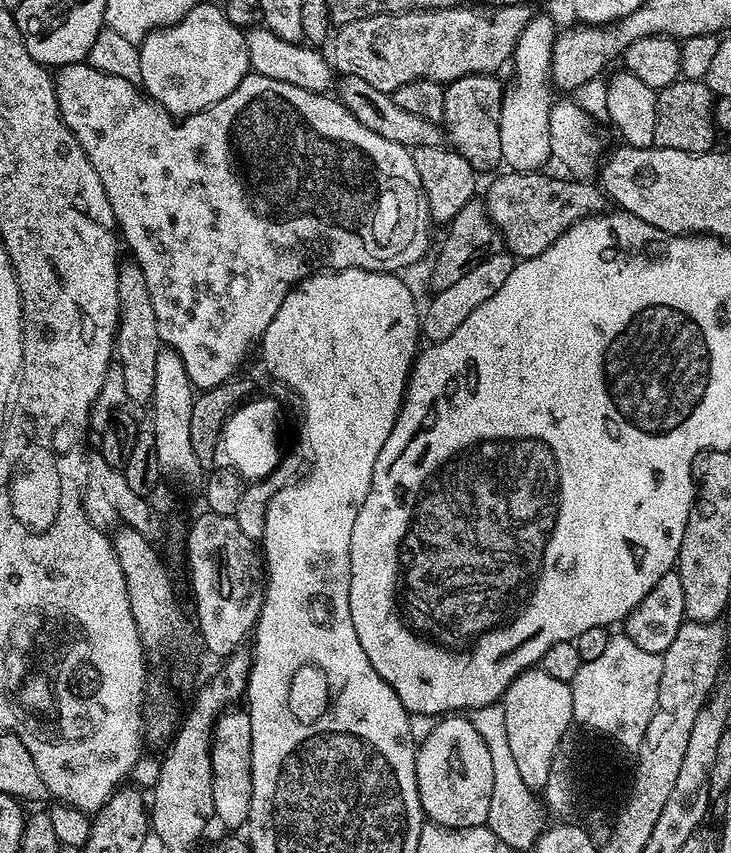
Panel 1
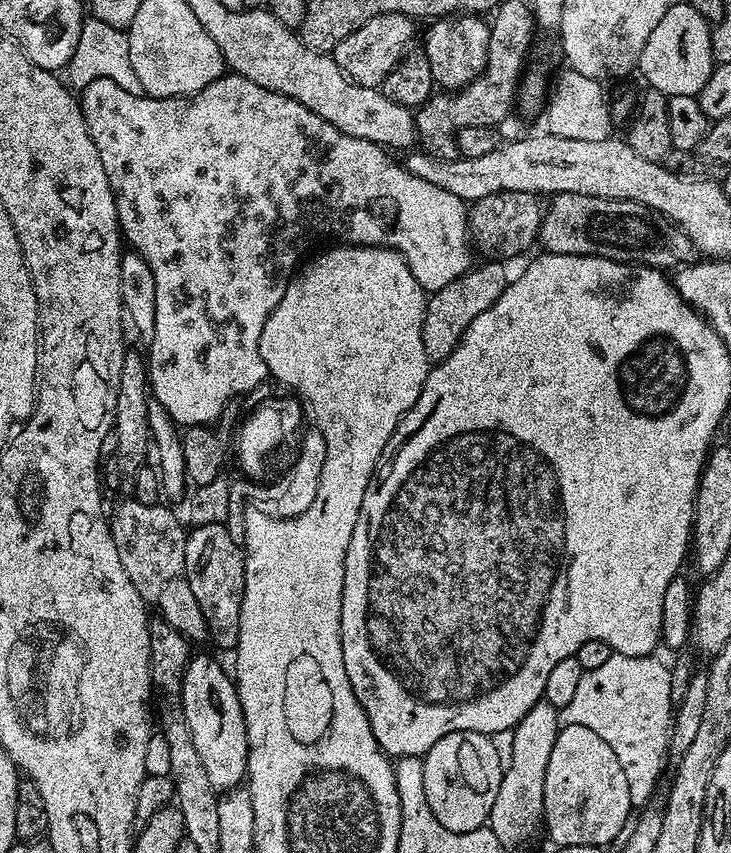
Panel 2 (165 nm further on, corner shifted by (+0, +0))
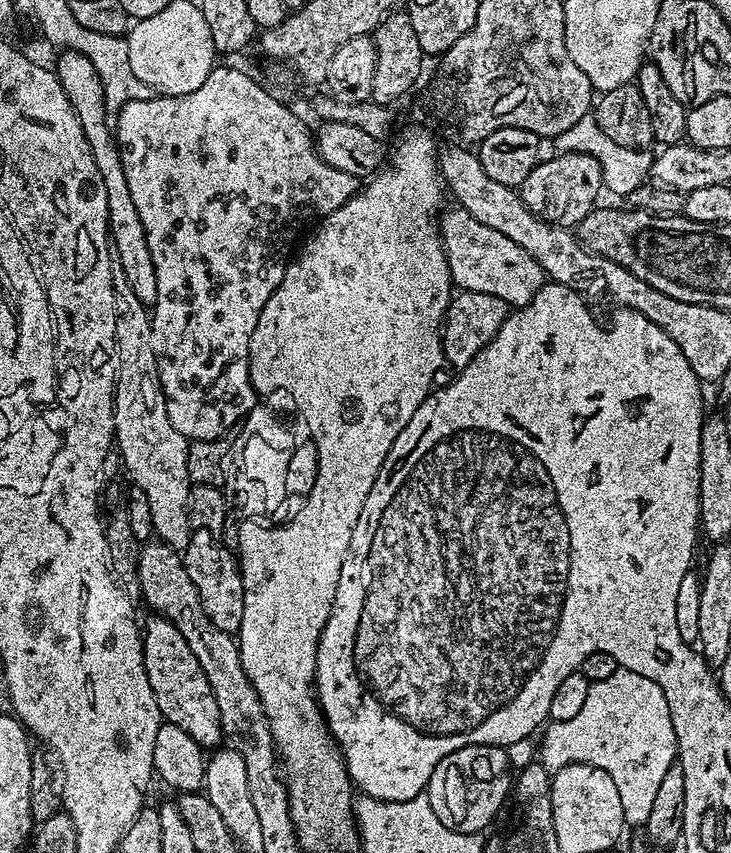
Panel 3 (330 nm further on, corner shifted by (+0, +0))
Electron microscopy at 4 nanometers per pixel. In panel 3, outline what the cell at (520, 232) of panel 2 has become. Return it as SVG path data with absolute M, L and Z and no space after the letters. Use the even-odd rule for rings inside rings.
M560 152L553 154L554 156L541 159L534 166L534 170L530 170L530 174L520 184L518 189L522 202L529 210L547 220L553 226L575 226L586 214L592 212L592 209L597 207L596 200L602 193L602 185L604 183L604 175L600 169L600 163L595 160L590 154L586 153L570 153Z

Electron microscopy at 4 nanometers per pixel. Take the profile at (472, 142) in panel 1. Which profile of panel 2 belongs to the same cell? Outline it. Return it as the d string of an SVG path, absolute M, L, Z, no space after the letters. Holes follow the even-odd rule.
M453 14L431 21L424 36L422 51L430 61L433 85L444 90L459 90L482 74L488 57L490 24L476 14Z

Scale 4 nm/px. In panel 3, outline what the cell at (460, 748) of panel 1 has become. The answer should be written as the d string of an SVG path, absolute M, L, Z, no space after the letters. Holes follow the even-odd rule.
M467 744L462 746L458 750L454 750L450 754L446 754L442 758L442 762L438 762L438 766L434 766L434 774L430 774L428 779L428 787L426 789L426 795L430 798L430 806L434 810L434 814L438 814L438 822L442 822L442 826L446 826L450 830L455 832L475 832L477 834L483 833L485 830L484 827L495 818L496 815L500 812L500 807L504 804L504 799L509 799L510 789L514 784L514 776L510 771L510 765L508 763L508 754L507 751L501 745L498 744Z

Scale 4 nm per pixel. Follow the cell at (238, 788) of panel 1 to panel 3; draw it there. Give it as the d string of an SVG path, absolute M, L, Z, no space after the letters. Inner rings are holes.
M155 614L149 617L148 625L145 623L142 628L144 665L160 715L165 721L181 727L204 750L215 749L221 743L222 729L218 702L214 700L214 690L210 690L210 682L206 682L206 673L198 658L194 658L186 638L182 638L182 634L174 630L166 617Z

